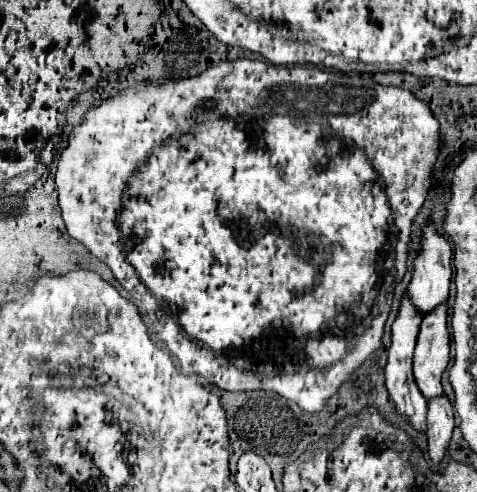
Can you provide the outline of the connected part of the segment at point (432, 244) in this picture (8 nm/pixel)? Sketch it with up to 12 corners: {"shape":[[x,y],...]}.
{"shape":[[433,223],[413,259],[409,299],[423,317],[449,297],[451,249]]}

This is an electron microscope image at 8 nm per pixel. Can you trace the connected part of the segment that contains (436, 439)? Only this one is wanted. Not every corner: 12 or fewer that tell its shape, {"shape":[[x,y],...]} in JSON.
{"shape":[[435,397],[427,411],[429,457],[439,465],[453,433],[449,399]]}

